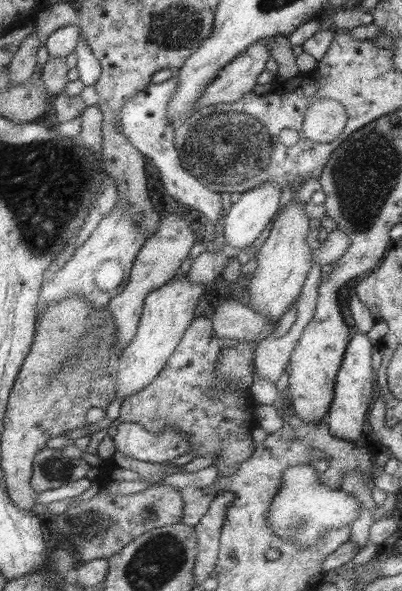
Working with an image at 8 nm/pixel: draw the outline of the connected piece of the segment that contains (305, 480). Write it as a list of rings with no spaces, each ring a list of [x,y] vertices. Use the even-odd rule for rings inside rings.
[[[310,464],[292,465],[284,469],[280,480],[280,490],[268,508],[266,520],[282,540],[292,540],[300,546],[313,546],[326,530],[350,525],[360,512],[356,499],[340,489],[331,491],[319,485],[318,471]]]

